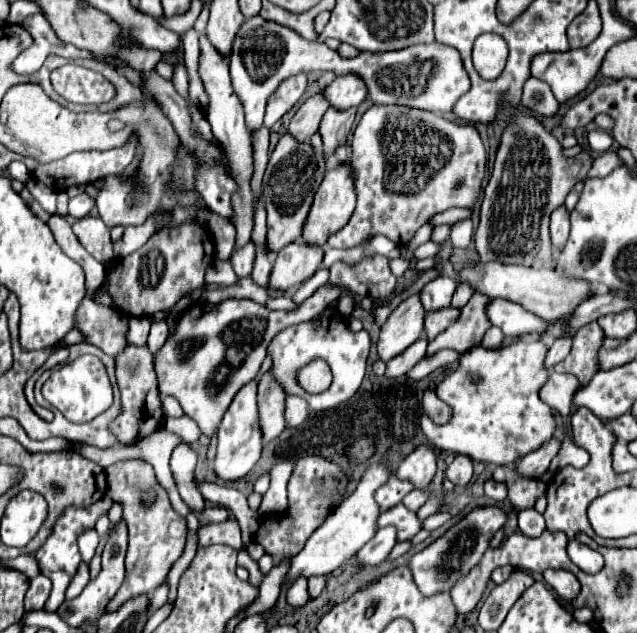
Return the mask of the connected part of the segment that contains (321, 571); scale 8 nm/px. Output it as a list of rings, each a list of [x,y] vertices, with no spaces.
[[[375,463],[367,469],[367,473],[363,475],[361,483],[357,485],[357,489],[327,517],[327,521],[307,539],[305,547],[301,549],[301,553],[297,553],[291,563],[289,563],[289,571],[285,575],[283,585],[291,587],[293,581],[301,575],[301,577],[313,577],[313,575],[329,575],[331,571],[335,571],[343,561],[347,561],[349,557],[353,557],[375,533],[377,533],[377,519],[379,519],[379,505],[375,501],[375,489],[381,487],[381,483],[385,483],[385,479],[391,473],[385,469],[383,463]]]

